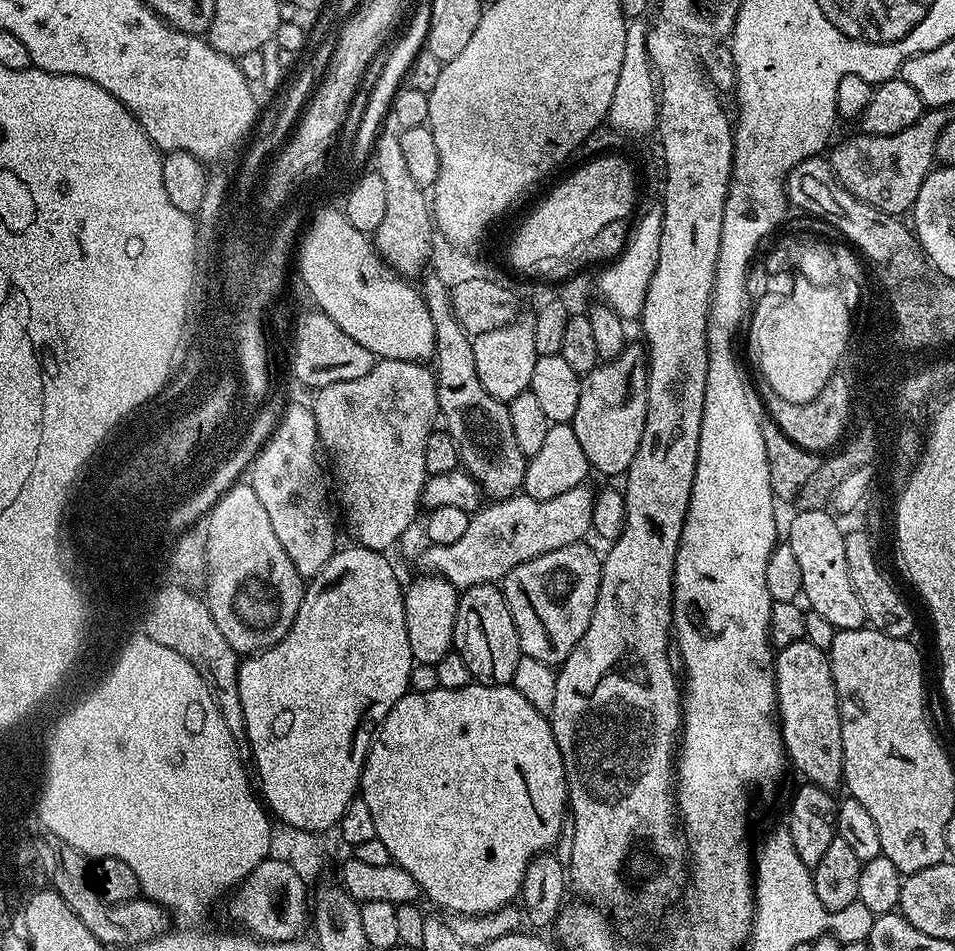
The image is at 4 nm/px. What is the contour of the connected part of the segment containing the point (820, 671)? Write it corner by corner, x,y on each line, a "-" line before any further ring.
805,638
779,649
774,656
774,667
780,737
784,739
784,751
791,767
793,764
807,783
839,789
844,782
842,722
829,653

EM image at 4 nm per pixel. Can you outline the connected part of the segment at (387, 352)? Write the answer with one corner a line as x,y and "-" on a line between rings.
339,207
324,208
313,220
311,217
298,244
299,256
300,276
316,303
313,305
342,326
354,342
382,360
433,359
434,322
423,295
381,260
373,241
354,230

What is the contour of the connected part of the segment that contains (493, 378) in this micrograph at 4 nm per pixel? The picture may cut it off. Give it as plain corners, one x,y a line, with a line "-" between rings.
521,315
511,324
486,334
472,337
474,366
478,370
478,382
482,382
486,394
495,400
509,401
518,398
518,394
529,391
534,378
534,366
537,354
534,350
534,326
531,315

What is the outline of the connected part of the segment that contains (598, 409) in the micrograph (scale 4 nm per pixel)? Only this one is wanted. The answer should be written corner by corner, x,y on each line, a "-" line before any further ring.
625,347
624,352
618,354
618,358
597,364
594,370
590,370
581,379
578,410
574,410
571,425
579,445
582,446
582,454
586,454
589,469
596,471
597,468
602,475
617,476
617,478
627,473
630,462
634,462
634,454
638,454
638,442
642,442
647,401
646,352
643,347

